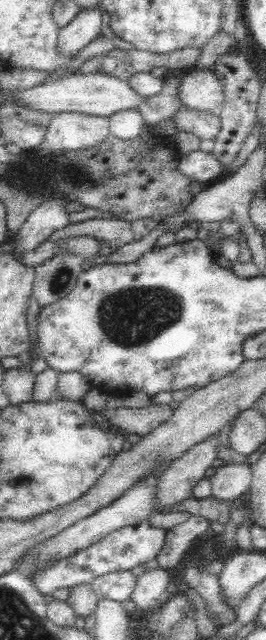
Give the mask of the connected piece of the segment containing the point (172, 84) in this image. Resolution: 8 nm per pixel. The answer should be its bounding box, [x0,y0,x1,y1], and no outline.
[138,76,182,126]

